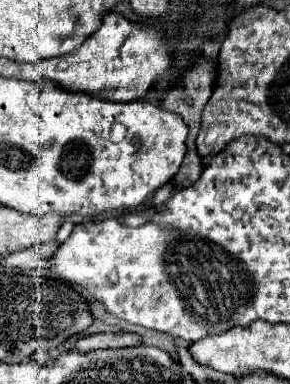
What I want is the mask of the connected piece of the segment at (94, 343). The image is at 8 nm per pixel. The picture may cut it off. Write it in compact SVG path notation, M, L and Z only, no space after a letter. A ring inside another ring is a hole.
M93 334L79 338L73 344L73 350L77 352L91 352L99 348L125 348L125 346L137 346L141 338L137 334Z

